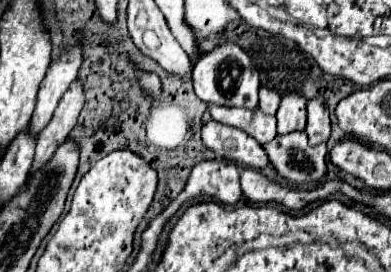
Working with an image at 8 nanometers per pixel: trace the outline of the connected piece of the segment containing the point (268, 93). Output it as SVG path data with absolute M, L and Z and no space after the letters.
M260 87L260 109L266 113L266 115L276 115L278 111L278 105L280 105L280 95L276 91L272 91L270 87Z

